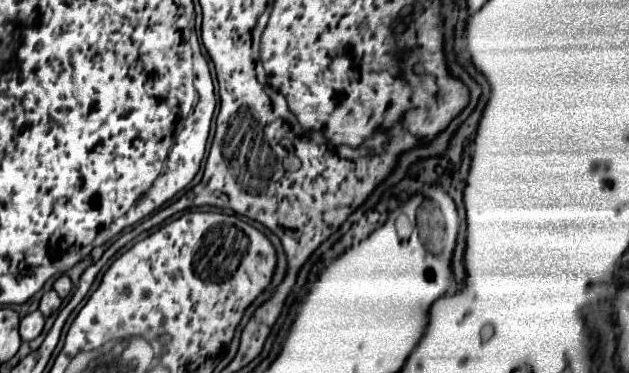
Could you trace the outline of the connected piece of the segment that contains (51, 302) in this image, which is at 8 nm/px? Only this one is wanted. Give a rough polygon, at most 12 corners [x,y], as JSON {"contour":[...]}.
{"contour":[[46,291],[40,301],[40,311],[50,317],[62,305],[56,291]]}

